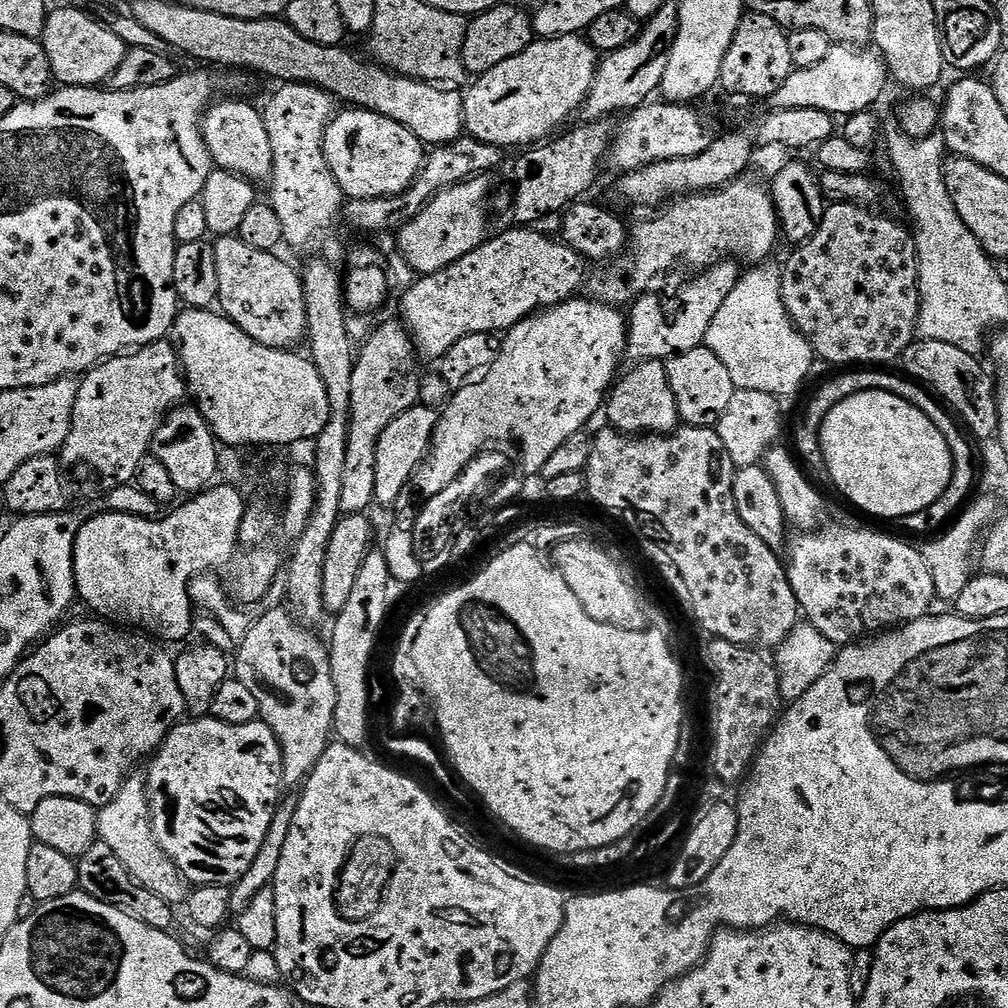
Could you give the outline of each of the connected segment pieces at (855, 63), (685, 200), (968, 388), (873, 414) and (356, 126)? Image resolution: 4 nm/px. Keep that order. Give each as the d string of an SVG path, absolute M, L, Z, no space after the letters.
M837 43L823 62L793 70L790 78L778 86L770 98L773 109L822 110L834 118L847 118L869 111L888 83L887 65L883 56L871 47Z
M737 178L735 180L731 180L722 188L715 188L712 192L684 194L681 195L679 198L673 199L671 202L665 203L663 207L661 207L659 211L657 211L661 211L657 214L657 216L652 216L649 218L649 220L642 221L636 229L634 227L631 229L630 247L623 254L615 257L615 259L613 259L611 262L605 263L603 267L601 267L604 269L602 269L601 272L597 274L596 280L589 279L587 281L587 295L591 297L591 299L598 301L598 303L600 304L610 304L613 306L628 306L635 302L638 297L644 295L645 292L649 291L649 289L651 289L653 285L655 285L652 283L654 283L655 280L663 274L663 272L670 271L671 268L679 262L679 260L681 260L681 262L684 264L689 264L689 266L692 268L696 268L692 270L703 270L705 268L710 268L713 264L718 264L721 260L729 259L729 257L741 258L740 256L744 256L745 261L743 260L743 263L748 266L755 266L761 262L767 261L769 257L771 257L768 255L770 255L771 252L774 251L776 248L776 239L779 241L782 236L780 230L780 221L776 219L776 207L774 206L774 202L772 201L771 191L769 191L769 189L765 187L765 185L763 188L762 185L755 184L754 181L748 179L749 178Z
M917 338L904 351L902 365L904 364L905 368L903 371L913 381L931 389L959 417L963 427L977 441L981 441L999 433L1000 415L996 405L998 392L994 387L993 377L991 380L984 373L983 366L976 359L973 353L958 350L958 346L950 346L950 342L934 342Z
M877 386L838 402L820 427L828 479L852 504L884 520L927 513L952 477L952 455L938 426L917 406Z
M365 108L337 111L324 132L326 162L348 200L373 200L402 194L424 169L426 145L406 126Z

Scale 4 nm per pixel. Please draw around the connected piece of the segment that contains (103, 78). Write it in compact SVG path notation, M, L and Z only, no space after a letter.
M56 8L48 13L42 43L46 58L50 58L53 77L69 88L90 88L103 85L118 70L126 45L118 34L110 34L108 27L95 15L87 16L80 8Z

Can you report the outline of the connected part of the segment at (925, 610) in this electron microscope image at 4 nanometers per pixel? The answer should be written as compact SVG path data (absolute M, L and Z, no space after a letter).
M825 523L811 532L800 532L796 534L796 537L793 535L786 544L788 581L794 590L794 598L798 598L803 619L815 626L818 634L826 634L826 638L830 638L832 644L847 646L883 633L885 630L891 630L901 624L909 624L911 620L922 620L933 611L932 600L937 599L934 580L930 576L930 570L927 569L921 549L917 545L907 544L906 541L899 540L896 536L887 536L884 532L871 532L868 528L847 528L844 524L827 524Z

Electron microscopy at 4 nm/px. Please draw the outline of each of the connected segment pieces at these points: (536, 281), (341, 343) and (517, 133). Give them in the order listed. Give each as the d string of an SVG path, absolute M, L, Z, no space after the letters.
M512 226L509 232L504 232L501 236L493 235L485 240L482 246L466 254L466 258L437 272L421 275L417 284L409 286L408 293L400 304L401 310L404 311L402 320L421 357L429 356L432 362L439 361L440 357L450 350L450 346L454 346L458 338L466 338L466 334L507 333L519 320L525 320L537 310L553 308L563 300L573 299L579 293L576 292L579 288L581 291L586 280L584 257L579 256L569 244L559 239L551 240L550 237L536 231L540 230L533 230L528 226Z
M316 258L318 260L309 264L307 270L301 273L303 282L303 296L306 298L307 326L308 326L308 343L310 342L310 350L308 350L310 359L316 365L316 369L322 377L322 382L326 385L327 398L330 400L330 422L326 424L322 434L320 434L314 442L314 463L312 469L316 477L317 484L317 500L315 502L314 512L306 526L306 530L302 537L299 538L291 551L292 558L288 560L288 578L286 577L286 596L292 602L291 607L299 612L299 615L310 624L325 619L324 603L322 602L322 569L326 560L326 549L330 542L330 536L334 532L334 526L337 525L341 513L342 498L342 481L343 471L346 463L346 446L349 438L349 422L352 419L350 414L350 393L351 383L353 382L353 366L355 364L355 353L353 341L347 334L346 320L348 312L345 305L344 284L342 278L335 271L336 268L324 258Z
M583 35L533 39L530 47L522 50L522 54L514 54L514 58L506 58L506 62L494 66L494 70L490 70L485 76L475 77L476 85L469 92L463 93L467 135L481 140L483 144L493 144L505 150L516 148L519 144L535 146L547 141L584 107L584 99L590 94L590 86L596 77L597 63L598 53Z

